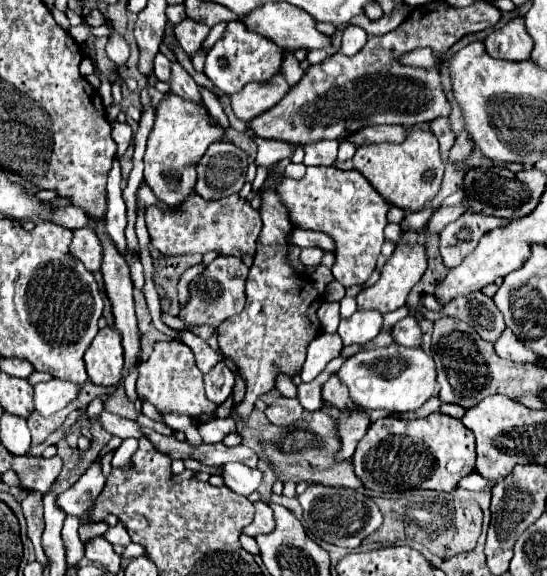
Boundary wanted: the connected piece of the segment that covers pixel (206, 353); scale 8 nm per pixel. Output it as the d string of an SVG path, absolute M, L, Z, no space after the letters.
M179 332L179 334L181 334L181 338L183 338L183 342L193 350L197 368L199 368L203 374L207 374L215 364L219 364L219 362L223 360L223 356L217 354L215 350L211 350L211 346L209 346L205 340L201 340L199 336L195 336L195 334L191 334L191 332Z

